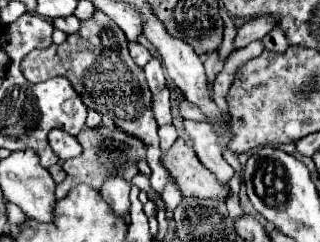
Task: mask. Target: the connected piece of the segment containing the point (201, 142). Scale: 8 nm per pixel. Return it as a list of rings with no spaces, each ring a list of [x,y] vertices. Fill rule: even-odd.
[[[184,120],[184,128],[194,142],[194,150],[200,162],[218,178],[218,182],[230,182],[230,178],[234,176],[234,168],[224,160],[214,130],[210,130],[206,122],[194,122],[194,120]]]

